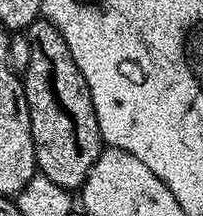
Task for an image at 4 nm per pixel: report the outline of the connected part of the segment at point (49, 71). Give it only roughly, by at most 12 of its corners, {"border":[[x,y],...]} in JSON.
{"border":[[44,17],[23,72],[37,171],[79,189],[101,156],[95,105]]}

